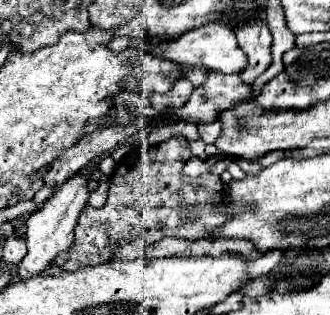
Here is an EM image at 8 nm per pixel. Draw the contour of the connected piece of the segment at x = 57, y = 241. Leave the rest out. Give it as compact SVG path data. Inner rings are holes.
M95 165L83 167L79 173L69 177L59 189L53 191L53 195L43 203L43 207L37 209L27 219L27 255L17 263L17 277L21 281L27 281L27 279L43 273L59 253L63 253L71 247L73 237L75 237L77 217L89 199L87 183L89 183L89 175L93 169L95 169Z

